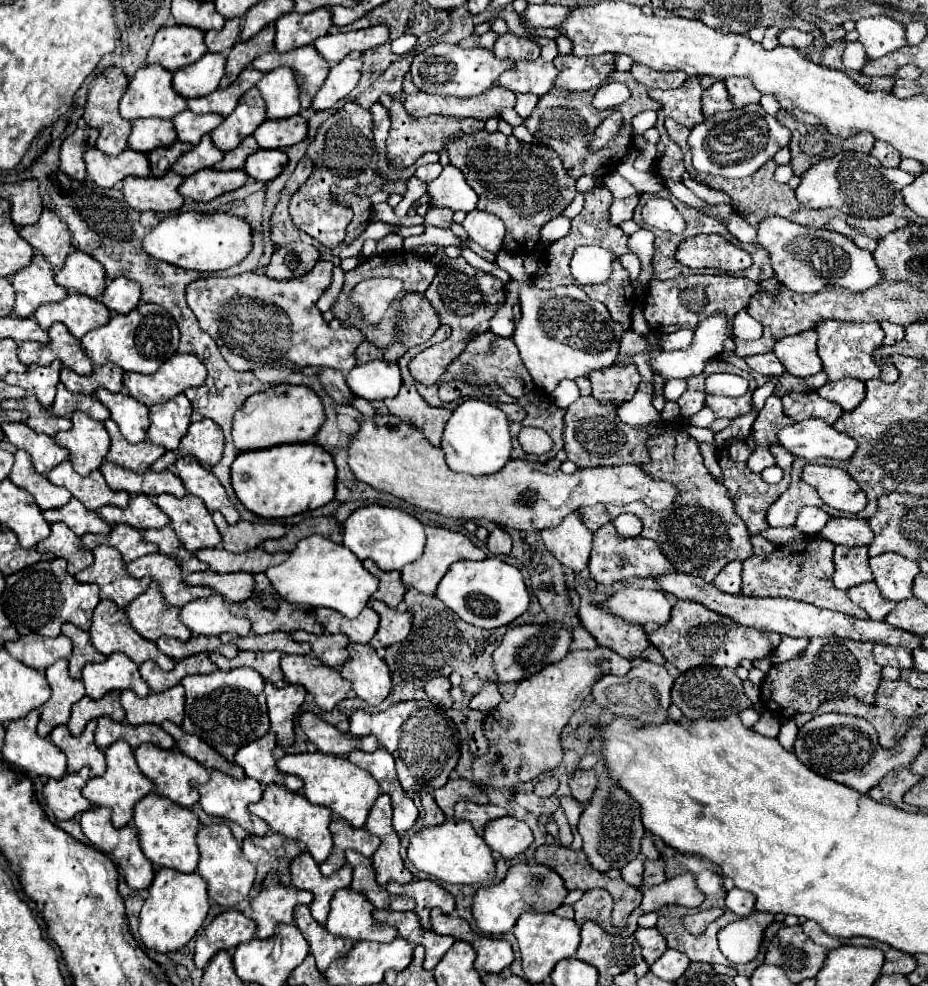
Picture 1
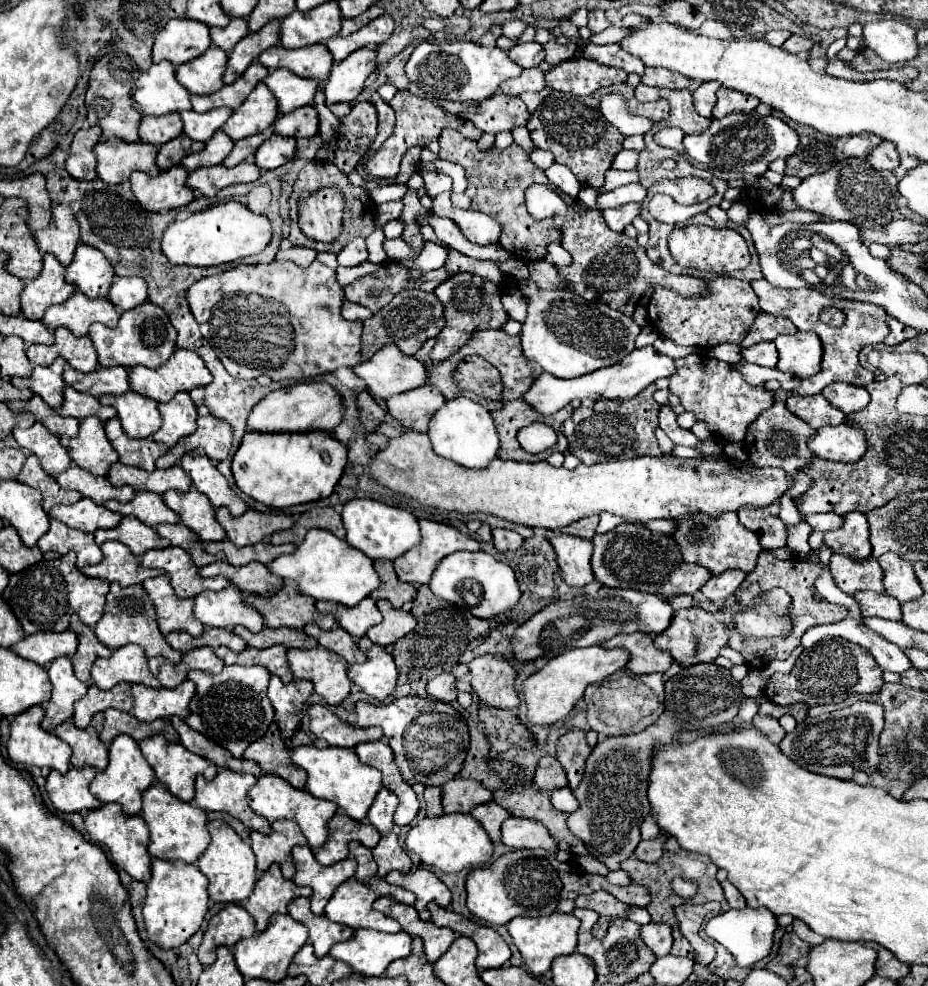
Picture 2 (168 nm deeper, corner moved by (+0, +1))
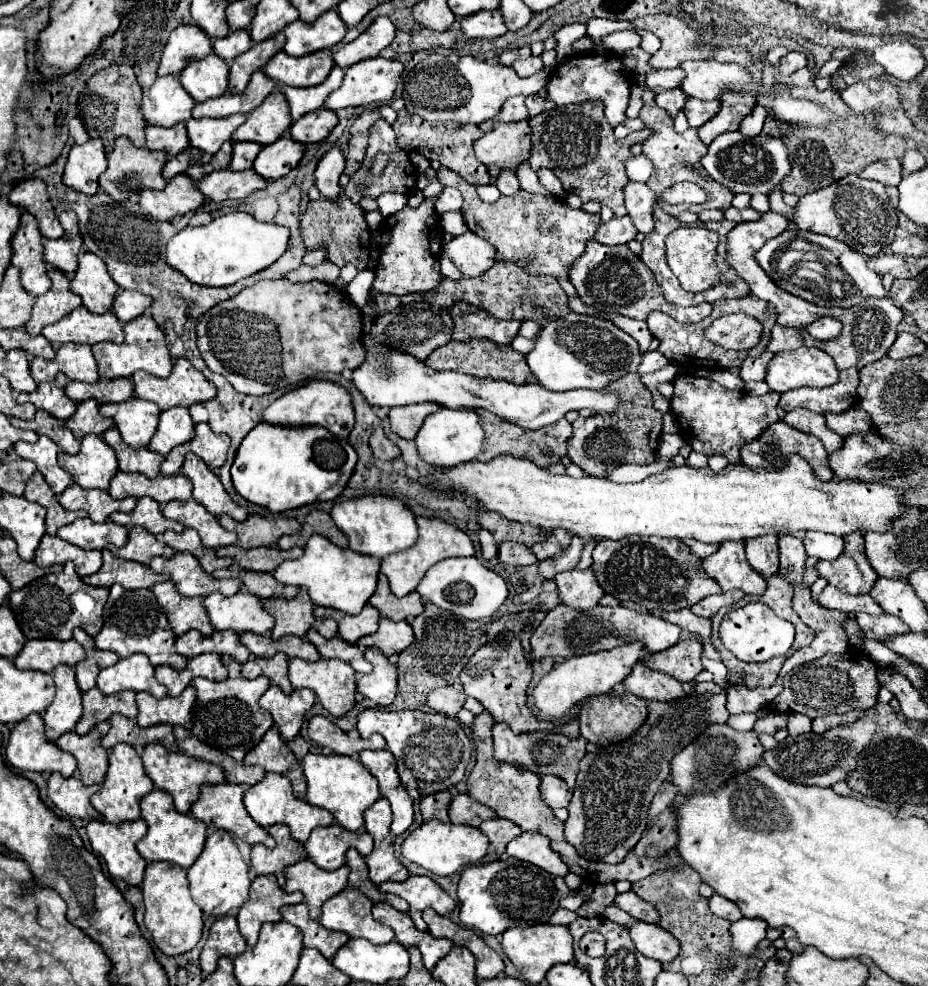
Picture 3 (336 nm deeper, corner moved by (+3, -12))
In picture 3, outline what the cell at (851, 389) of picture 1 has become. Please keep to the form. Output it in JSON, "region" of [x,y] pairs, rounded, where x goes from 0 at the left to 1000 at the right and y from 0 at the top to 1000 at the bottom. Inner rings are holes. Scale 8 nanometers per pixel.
{"region":[[[919,412],[906,420],[889,420],[889,424],[891,424],[891,434],[908,444],[917,440],[932,440],[939,434],[936,420],[930,418],[926,412]]]}

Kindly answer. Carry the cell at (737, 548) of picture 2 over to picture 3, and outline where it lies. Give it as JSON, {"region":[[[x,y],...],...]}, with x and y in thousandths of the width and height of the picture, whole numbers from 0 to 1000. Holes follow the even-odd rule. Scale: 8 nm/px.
{"region":[[[779,550],[768,564],[758,568],[758,578],[768,584],[779,598],[794,596],[803,602],[816,604],[827,596],[824,586],[807,576],[801,550]]]}

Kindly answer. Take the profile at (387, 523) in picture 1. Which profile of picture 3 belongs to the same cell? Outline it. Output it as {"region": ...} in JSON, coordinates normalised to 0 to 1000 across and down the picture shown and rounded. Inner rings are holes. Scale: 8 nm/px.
{"region":[[[389,503],[378,507],[363,507],[357,525],[376,544],[376,556],[404,566],[415,566],[423,560],[436,558],[449,550],[447,521],[430,507],[421,503]]]}

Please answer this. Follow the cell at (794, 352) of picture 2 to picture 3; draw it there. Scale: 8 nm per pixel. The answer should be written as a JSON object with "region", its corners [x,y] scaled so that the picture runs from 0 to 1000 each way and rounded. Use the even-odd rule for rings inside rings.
{"region":[[[870,351],[855,357],[835,359],[824,381],[829,394],[839,400],[865,391],[889,394],[898,391],[902,385],[904,377],[898,365],[889,357]]]}

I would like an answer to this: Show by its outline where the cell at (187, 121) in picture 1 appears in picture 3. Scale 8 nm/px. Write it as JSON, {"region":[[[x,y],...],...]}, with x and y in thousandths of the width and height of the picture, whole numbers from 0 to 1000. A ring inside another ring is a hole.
{"region":[[[247,118],[247,120],[238,120],[238,122],[210,122],[206,120],[202,124],[202,134],[204,134],[204,142],[206,148],[223,154],[223,156],[232,156],[236,154],[238,146],[249,142],[251,134],[266,122],[266,118]]]}

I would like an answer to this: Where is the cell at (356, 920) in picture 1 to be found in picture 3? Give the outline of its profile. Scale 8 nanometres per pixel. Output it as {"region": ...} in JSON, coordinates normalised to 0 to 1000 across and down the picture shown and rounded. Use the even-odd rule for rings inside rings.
{"region":[[[372,901],[348,917],[344,935],[352,943],[365,943],[380,951],[393,951],[400,957],[417,957],[423,953],[423,943],[402,933],[402,915],[385,901]]]}

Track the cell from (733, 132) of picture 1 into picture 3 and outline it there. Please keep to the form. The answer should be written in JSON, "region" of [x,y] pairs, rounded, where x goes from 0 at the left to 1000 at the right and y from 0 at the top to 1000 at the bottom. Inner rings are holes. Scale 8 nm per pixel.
{"region":[[[781,134],[773,138],[764,146],[764,154],[758,158],[755,166],[768,183],[783,189],[790,197],[796,195],[829,197],[852,174],[848,150],[839,140],[822,138],[822,136],[814,140],[803,140],[798,134]]]}

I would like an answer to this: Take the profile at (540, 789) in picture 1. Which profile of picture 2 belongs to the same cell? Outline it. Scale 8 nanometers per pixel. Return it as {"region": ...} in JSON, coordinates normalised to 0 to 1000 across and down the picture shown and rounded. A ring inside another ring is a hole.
{"region":[[[586,768],[580,772],[580,780],[575,786],[575,794],[582,802],[597,802],[601,798],[610,798],[610,784],[606,776],[597,768]]]}

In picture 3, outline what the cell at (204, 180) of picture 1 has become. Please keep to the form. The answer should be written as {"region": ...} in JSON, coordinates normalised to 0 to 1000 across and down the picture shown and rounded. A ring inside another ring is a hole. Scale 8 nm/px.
{"region":[[[242,170],[242,172],[227,174],[212,189],[230,205],[240,205],[240,203],[266,201],[270,195],[286,191],[288,185],[281,178],[277,178],[277,174],[273,172],[251,174]]]}

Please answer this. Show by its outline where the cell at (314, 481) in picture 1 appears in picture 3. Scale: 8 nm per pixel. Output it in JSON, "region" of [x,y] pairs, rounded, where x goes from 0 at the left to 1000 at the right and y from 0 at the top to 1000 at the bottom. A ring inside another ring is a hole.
{"region":[[[279,430],[260,448],[249,485],[253,497],[268,509],[307,519],[337,509],[363,507],[372,497],[385,469],[385,458],[374,444],[359,442],[350,434],[298,434]]]}

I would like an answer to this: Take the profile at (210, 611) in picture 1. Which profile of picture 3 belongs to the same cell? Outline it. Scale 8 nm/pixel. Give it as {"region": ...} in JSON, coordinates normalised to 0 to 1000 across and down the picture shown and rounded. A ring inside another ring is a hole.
{"region":[[[230,600],[221,606],[221,617],[232,639],[290,643],[296,633],[294,625],[283,617],[281,606],[275,606],[268,600],[255,600],[247,606]]]}

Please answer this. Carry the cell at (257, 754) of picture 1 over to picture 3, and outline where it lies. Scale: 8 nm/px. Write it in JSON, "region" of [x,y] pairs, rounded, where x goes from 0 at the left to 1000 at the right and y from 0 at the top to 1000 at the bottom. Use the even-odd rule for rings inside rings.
{"region":[[[293,736],[283,746],[281,753],[274,757],[263,768],[266,776],[278,776],[287,783],[303,783],[316,795],[316,805],[320,809],[329,807],[331,791],[324,775],[309,754],[303,748],[298,737]]]}

